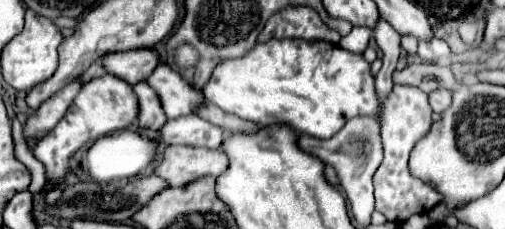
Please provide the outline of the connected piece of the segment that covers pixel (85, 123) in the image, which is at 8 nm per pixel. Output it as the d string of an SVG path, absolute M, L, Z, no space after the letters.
M111 75L91 79L83 85L79 95L67 109L65 117L49 135L41 137L35 147L35 157L45 165L49 181L65 177L65 173L69 171L69 157L87 141L95 141L107 133L127 129L133 123L133 119L137 117L137 97L131 89L133 87L129 83L125 83L123 79L113 79Z

